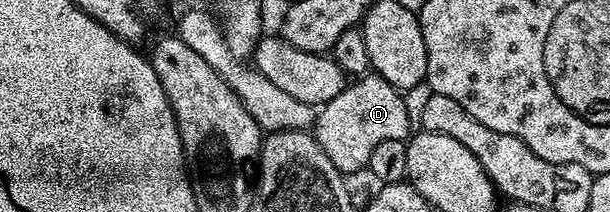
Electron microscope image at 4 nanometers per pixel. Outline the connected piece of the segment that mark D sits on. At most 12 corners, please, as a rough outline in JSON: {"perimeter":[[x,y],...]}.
{"perimeter":[[375,72],[319,107],[316,143],[345,176],[413,133],[405,95]]}

